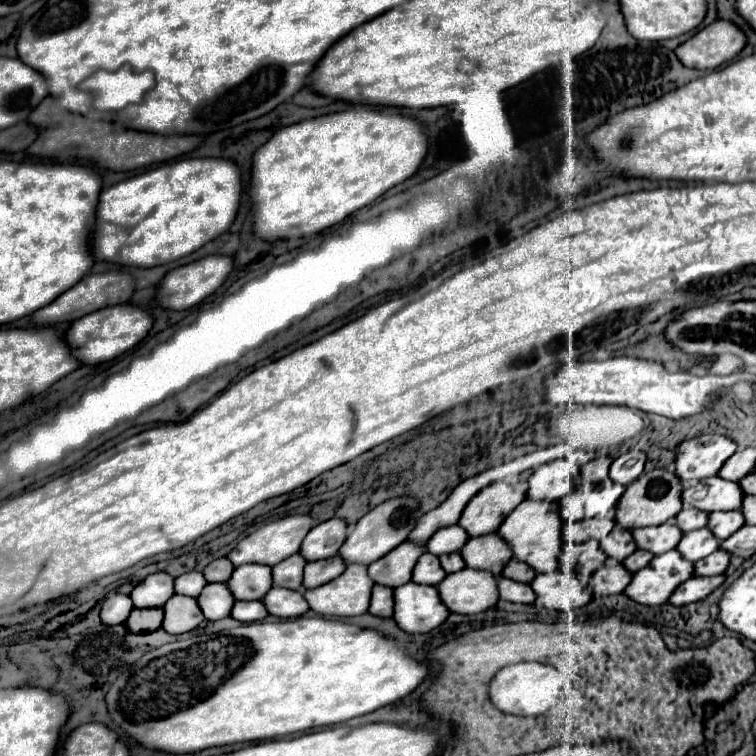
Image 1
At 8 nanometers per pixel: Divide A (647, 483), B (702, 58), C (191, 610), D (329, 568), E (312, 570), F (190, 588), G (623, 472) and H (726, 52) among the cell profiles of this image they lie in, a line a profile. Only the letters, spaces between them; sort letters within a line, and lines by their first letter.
A
B H
C
D E
F
G

